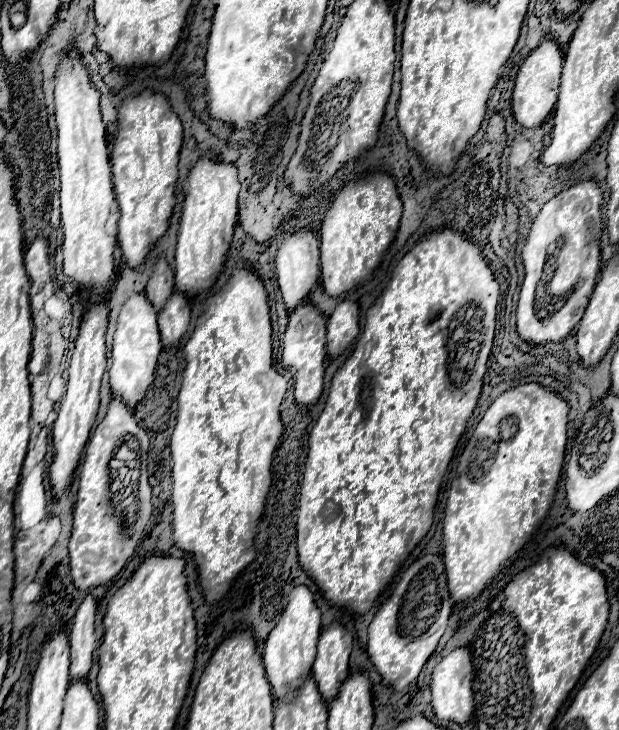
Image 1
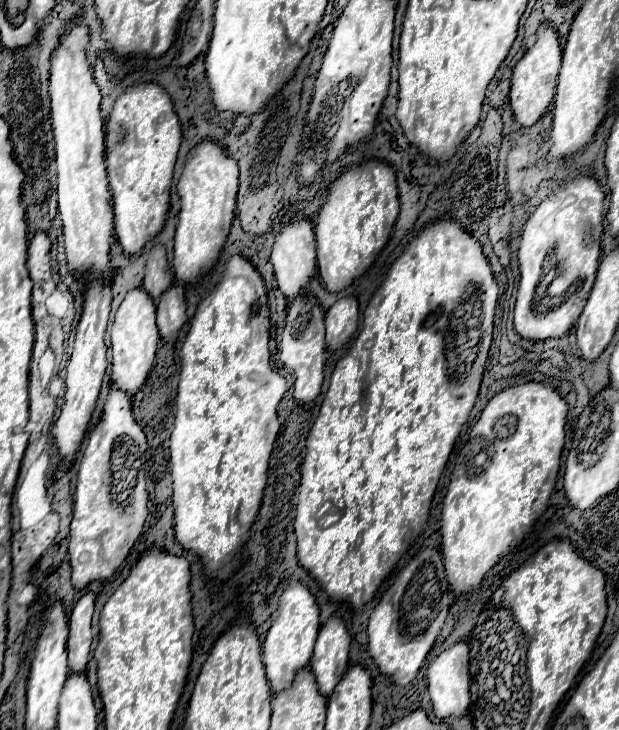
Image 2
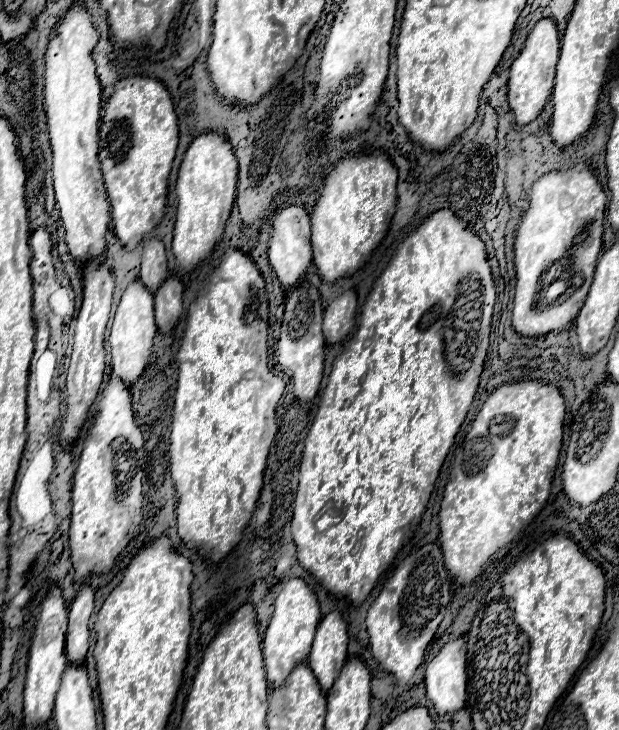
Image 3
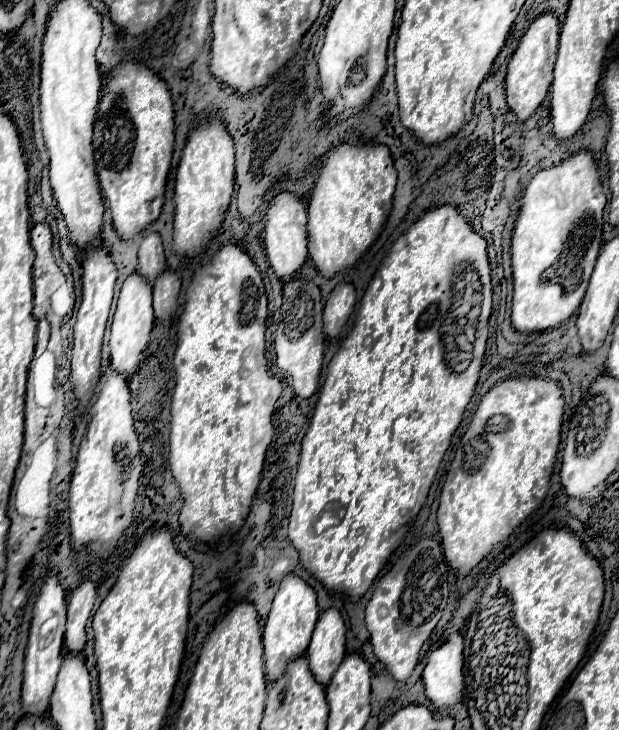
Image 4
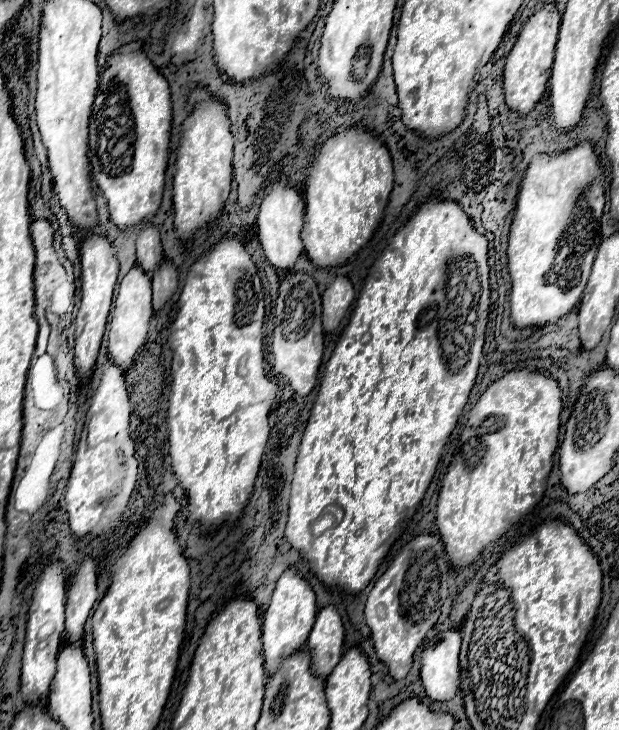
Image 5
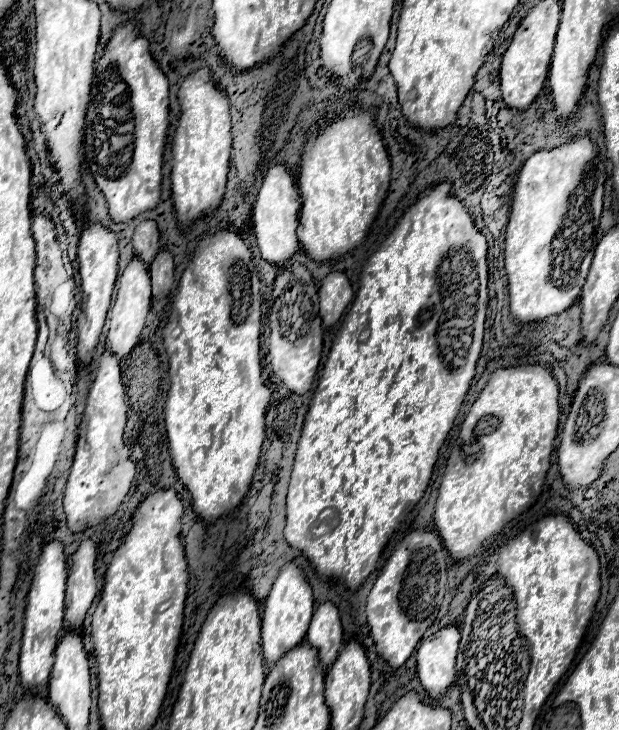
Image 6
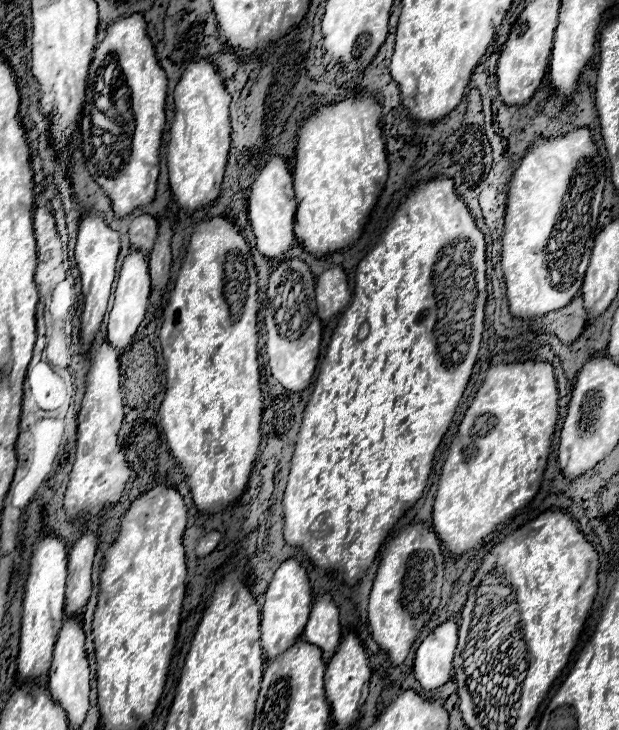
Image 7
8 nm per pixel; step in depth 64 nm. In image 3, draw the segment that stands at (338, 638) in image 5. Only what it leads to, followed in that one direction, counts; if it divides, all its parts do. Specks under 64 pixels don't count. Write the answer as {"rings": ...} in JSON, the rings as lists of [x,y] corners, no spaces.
{"rings":[[[334,610],[320,620],[308,656],[308,664],[324,692],[330,690],[334,678],[340,674],[346,662],[346,648],[348,648],[346,622],[342,620],[342,614]]]}

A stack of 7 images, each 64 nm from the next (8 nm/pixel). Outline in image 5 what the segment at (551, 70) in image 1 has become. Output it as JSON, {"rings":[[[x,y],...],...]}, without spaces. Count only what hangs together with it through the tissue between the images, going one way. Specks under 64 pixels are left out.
{"rings":[[[546,4],[538,12],[534,12],[522,26],[516,44],[512,46],[510,54],[506,56],[504,66],[504,94],[506,104],[516,110],[520,116],[526,116],[542,98],[548,78],[550,78],[550,66],[554,62],[554,46],[560,26],[560,12],[556,4]]]}

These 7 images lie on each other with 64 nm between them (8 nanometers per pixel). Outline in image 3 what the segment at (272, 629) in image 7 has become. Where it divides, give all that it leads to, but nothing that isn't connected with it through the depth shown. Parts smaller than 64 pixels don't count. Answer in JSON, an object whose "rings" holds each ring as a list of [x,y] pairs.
{"rings":[[[302,578],[288,580],[274,602],[274,614],[270,618],[270,624],[268,624],[268,628],[264,632],[264,640],[262,640],[266,678],[272,686],[282,686],[282,682],[290,674],[290,668],[294,668],[298,662],[304,662],[308,658],[310,642],[314,638],[314,630],[316,630],[320,618],[322,618],[322,614],[320,614],[318,600],[316,600],[316,594],[312,592],[312,588]]]}

